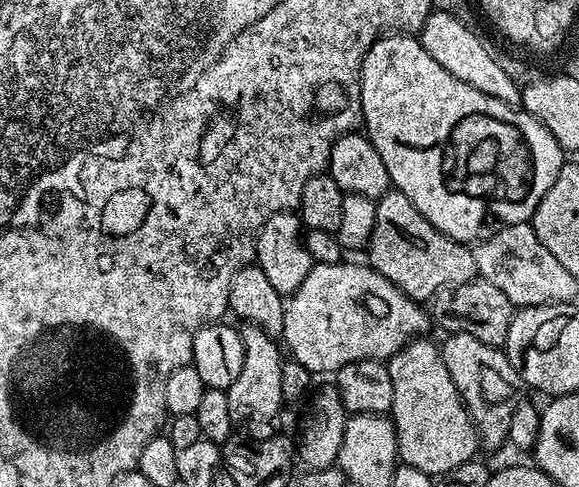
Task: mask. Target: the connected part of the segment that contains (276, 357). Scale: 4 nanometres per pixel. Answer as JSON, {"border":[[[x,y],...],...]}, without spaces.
{"border":[[[249,324],[240,329],[240,338],[244,340],[242,372],[226,391],[230,399],[230,419],[233,426],[239,432],[241,429],[244,432],[241,434],[249,438],[275,437],[278,433],[276,420],[280,417],[280,408],[285,408],[286,405],[282,395],[282,371],[286,361],[284,357],[280,358],[281,346],[277,338],[266,335],[266,331]]]}

